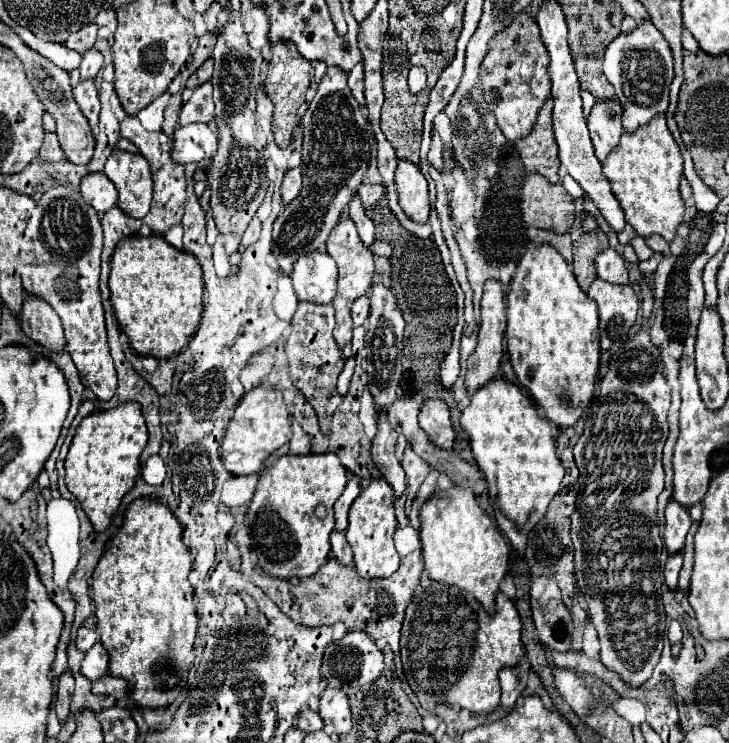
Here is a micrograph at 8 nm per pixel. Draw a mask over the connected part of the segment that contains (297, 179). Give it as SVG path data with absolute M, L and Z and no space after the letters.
M295 167L295 169L287 171L287 175L283 179L283 185L281 185L283 201L291 203L297 197L299 189L301 189L301 167Z

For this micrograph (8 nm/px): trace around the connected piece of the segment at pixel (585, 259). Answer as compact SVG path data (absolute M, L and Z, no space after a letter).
M583 211L583 235L579 237L579 241L573 243L573 273L577 277L577 283L583 291L589 289L591 281L595 279L595 257L599 253L603 253L609 247L609 239L607 235L597 227L595 219Z

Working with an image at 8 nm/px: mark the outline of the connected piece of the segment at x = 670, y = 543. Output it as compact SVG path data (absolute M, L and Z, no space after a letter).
M669 499L665 507L665 535L663 537L671 553L683 549L683 541L689 527L691 527L691 517L689 517L687 507L677 503L675 499Z

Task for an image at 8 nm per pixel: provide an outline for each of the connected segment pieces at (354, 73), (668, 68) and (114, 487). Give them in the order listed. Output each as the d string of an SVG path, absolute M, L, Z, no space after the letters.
M359 63L359 65L355 65L351 69L351 73L349 73L349 87L351 87L355 99L361 105L365 105L365 97L363 97L363 63Z
M649 19L635 25L629 33L617 35L607 45L603 55L603 75L615 87L615 95L623 105L625 131L635 131L639 125L651 121L655 113L667 111L669 85L673 81L673 55L667 41Z
M121 403L109 411L91 413L79 423L65 459L65 483L81 503L97 533L109 527L123 495L133 487L139 475L139 455L145 443L147 427L141 405L135 403Z

